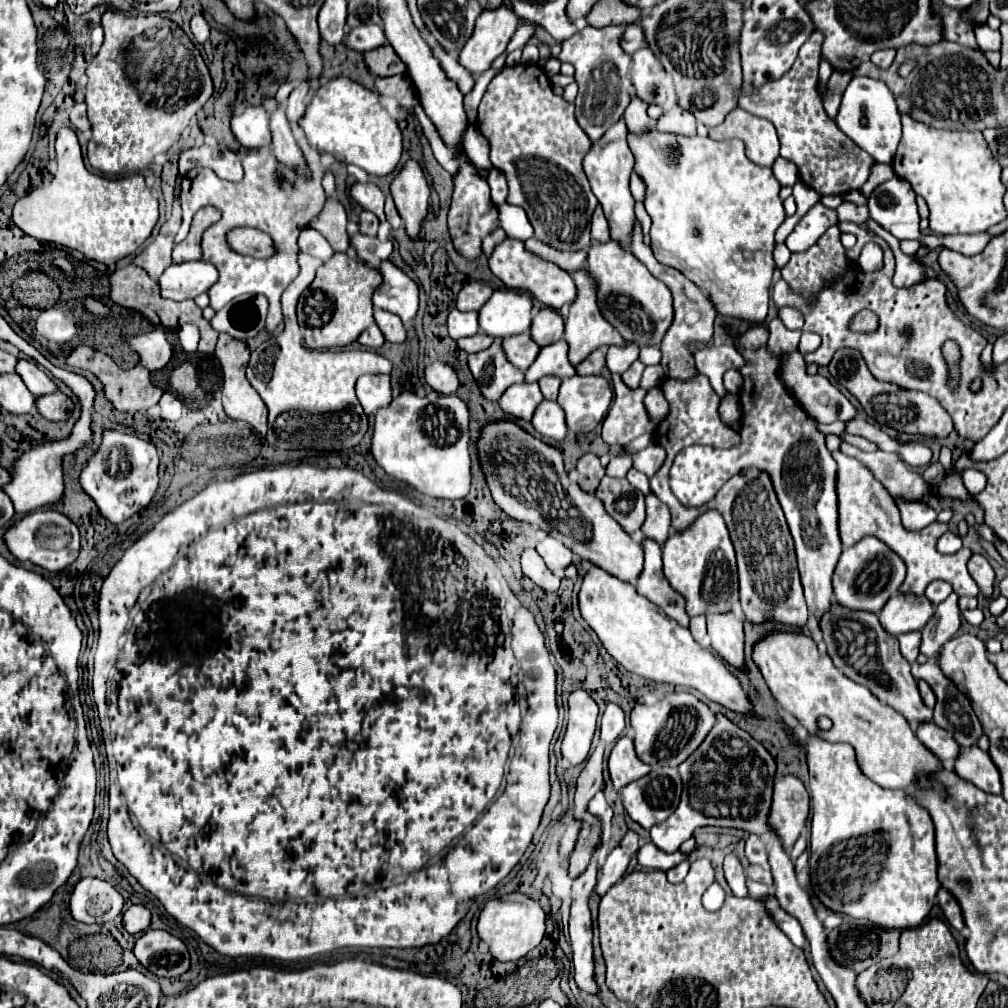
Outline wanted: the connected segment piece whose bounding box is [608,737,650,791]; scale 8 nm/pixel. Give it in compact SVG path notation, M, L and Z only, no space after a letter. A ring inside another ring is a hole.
M620 737L618 743L614 745L610 759L608 759L608 767L610 767L610 777L614 783L614 789L620 791L624 785L644 777L650 771L650 765L642 763L636 757L634 751L634 741L630 737Z

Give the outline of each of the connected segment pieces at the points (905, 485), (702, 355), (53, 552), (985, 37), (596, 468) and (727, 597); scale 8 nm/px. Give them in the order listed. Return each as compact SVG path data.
M842 443L842 453L862 459L862 463L876 473L880 483L886 485L886 489L896 497L904 501L920 501L928 493L928 483L924 481L922 475L916 471L910 471L898 455L884 453L884 451L874 451L874 453L864 453L856 447L850 447L848 443Z
M708 345L696 353L696 367L702 375L706 375L712 383L712 389L724 397L726 389L722 385L722 375L728 369L740 369L744 365L744 357L736 351L734 345Z
M34 511L16 519L4 533L4 543L18 561L30 561L48 571L62 571L72 565L80 549L78 527L58 511Z
M986 23L974 27L976 43L982 51L998 51L1000 49L1000 31L992 31Z
M586 453L578 459L576 463L576 471L578 471L578 483L584 491L594 493L600 479L604 477L604 467L600 465L600 459L594 453Z
M704 511L692 527L674 531L662 547L664 551L664 575L676 591L686 597L686 611L690 617L706 615L708 611L724 613L732 611L738 603L738 571L734 547L726 529L726 523L718 511Z

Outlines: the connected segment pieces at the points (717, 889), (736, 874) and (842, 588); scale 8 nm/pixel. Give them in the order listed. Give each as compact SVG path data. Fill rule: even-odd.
M712 883L708 889L706 889L706 893L704 893L704 897L702 897L702 905L704 905L704 909L708 909L708 911L718 911L720 907L722 907L722 903L724 903L724 889L718 885L718 883Z
M734 853L726 855L726 859L724 859L723 863L723 870L724 875L726 875L726 881L728 881L730 889L732 889L732 893L734 893L736 897L750 897L750 895L748 895L748 889L746 889L744 867L742 867L740 859L738 859Z
M866 536L852 547L842 551L835 568L834 579L832 579L834 595L836 595L838 603L844 605L844 607L854 607L854 609L862 609L862 611L880 613L882 607L886 605L886 601L892 597L892 593L896 593L900 589L904 577L906 577L904 561L880 539L874 536ZM877 555L878 567L876 567L876 561L874 561L874 567L872 567L872 561ZM869 563L870 569L867 565Z

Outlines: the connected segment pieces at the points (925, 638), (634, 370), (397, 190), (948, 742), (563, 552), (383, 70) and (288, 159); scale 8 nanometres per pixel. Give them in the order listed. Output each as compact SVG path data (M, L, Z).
M952 593L946 601L942 601L936 607L936 615L922 629L920 651L928 655L928 659L936 659L936 655L940 655L942 651L942 645L950 641L960 629L960 619L962 619L962 613L958 607L958 595Z
M634 361L632 367L630 367L626 373L622 373L622 381L624 381L624 385L630 387L630 389L638 389L638 387L640 387L642 371L644 371L644 365L642 365L640 361Z
M408 161L402 171L396 173L392 185L392 197L396 203L396 209L404 221L406 235L416 241L422 221L428 213L428 199L430 199L430 187L424 179L424 171L416 161Z
M932 721L920 723L916 729L916 737L930 751L936 751L936 755L940 755L940 759L944 759L944 763L952 763L956 759L956 755L960 753L960 745L952 739L952 735L948 735L948 731L944 731L942 727L938 727Z
M546 537L544 541L540 541L536 545L536 551L544 559L550 571L566 569L572 563L572 551L564 543L556 541L554 537Z
M388 43L374 49L374 51L364 53L364 57L366 57L368 69L376 77L390 77L390 75L404 75L406 73L406 65L400 61L394 47Z
M264 97L262 105L270 115L270 131L272 131L272 145L274 145L276 159L280 159L282 163L296 167L296 171L308 175L308 167L304 167L304 159L300 153L300 147L294 141L284 107L274 97Z

